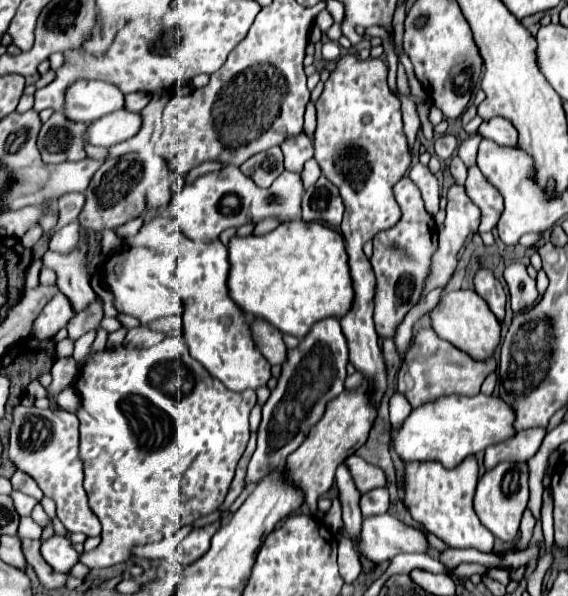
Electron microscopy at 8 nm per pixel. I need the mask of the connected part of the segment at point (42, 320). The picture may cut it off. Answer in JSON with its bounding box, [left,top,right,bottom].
[32,294,74,340]

